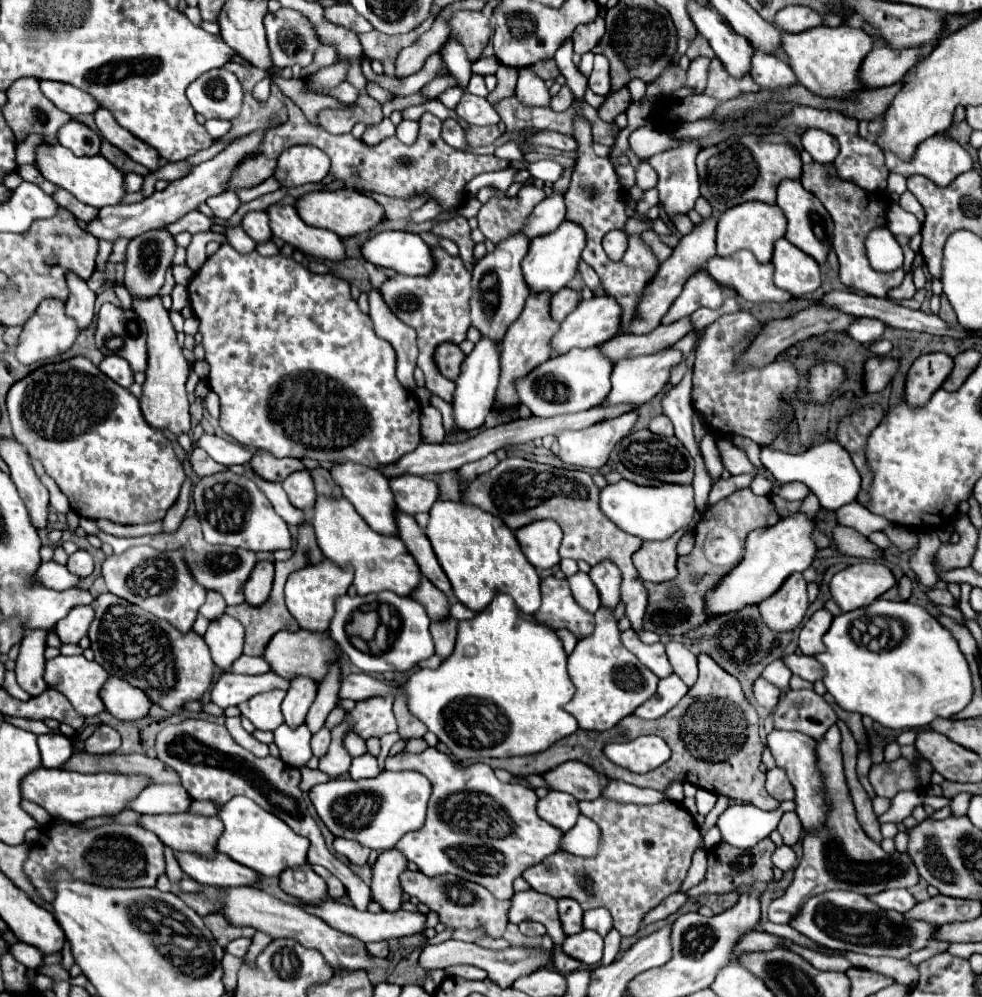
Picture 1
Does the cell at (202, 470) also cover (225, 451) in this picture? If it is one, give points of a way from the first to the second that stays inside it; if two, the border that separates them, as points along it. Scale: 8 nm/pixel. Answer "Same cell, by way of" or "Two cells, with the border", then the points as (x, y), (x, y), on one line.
Two cells, with the border (197, 447), (206, 451), (212, 460), (228, 467)

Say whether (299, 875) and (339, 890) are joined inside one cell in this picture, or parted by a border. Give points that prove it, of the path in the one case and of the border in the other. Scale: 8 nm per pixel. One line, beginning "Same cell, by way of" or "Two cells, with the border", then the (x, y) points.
Two cells, with the border (312, 865), (314, 872), (316, 872), (316, 874), (319, 874), (326, 883), (327, 897)

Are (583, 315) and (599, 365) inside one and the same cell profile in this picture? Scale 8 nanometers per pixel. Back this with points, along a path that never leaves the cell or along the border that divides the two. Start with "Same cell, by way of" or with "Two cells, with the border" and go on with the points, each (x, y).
Two cells, with the border (554, 355), (567, 354), (571, 349), (574, 348), (587, 348), (594, 346), (600, 347)

